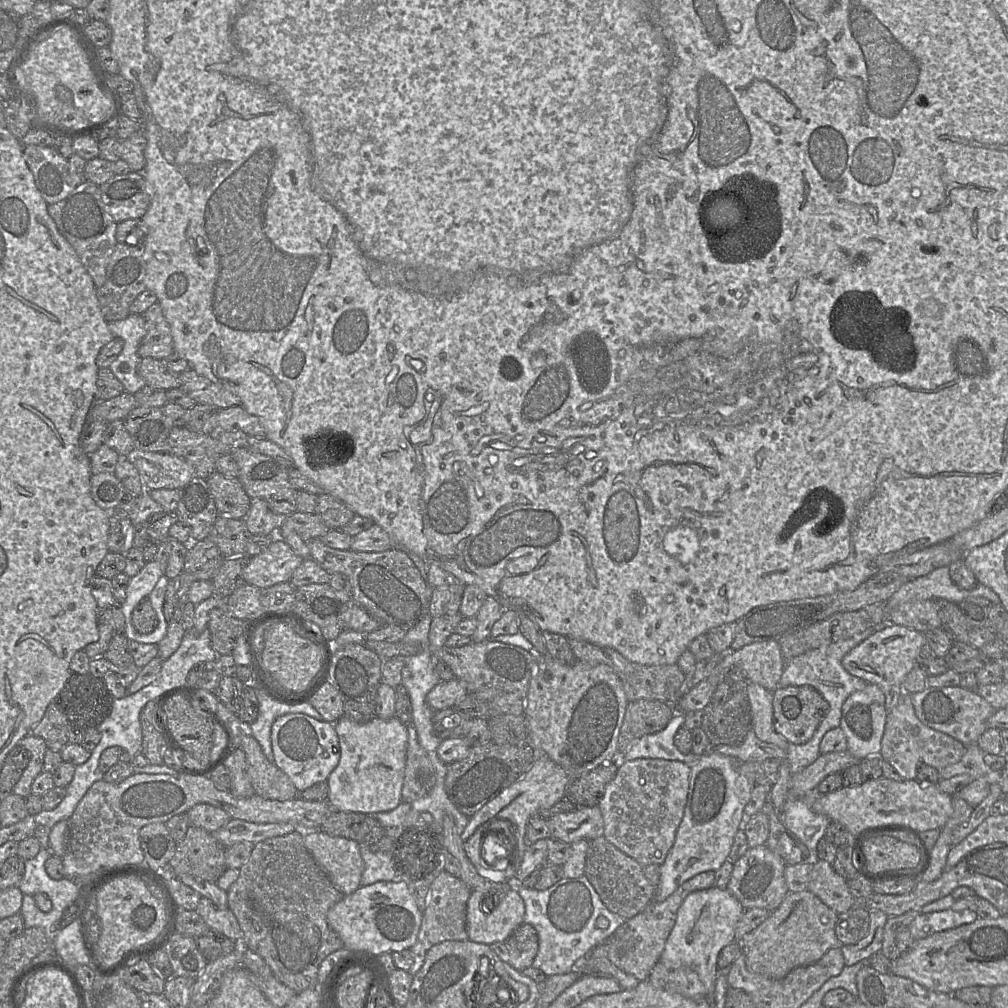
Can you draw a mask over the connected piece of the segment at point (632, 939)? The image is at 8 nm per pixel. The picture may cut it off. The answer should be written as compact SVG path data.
M715 872L700 873L689 879L662 902L652 902L636 916L627 919L614 933L605 939L609 944L608 958L620 970L636 977L640 982L649 978L652 968L659 961L677 918L677 912L685 898L692 892L714 886Z

